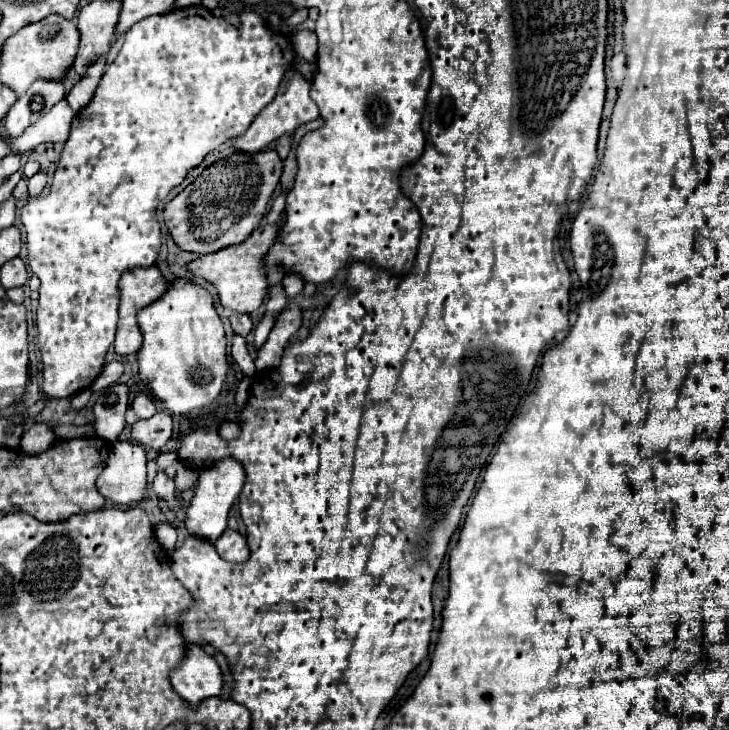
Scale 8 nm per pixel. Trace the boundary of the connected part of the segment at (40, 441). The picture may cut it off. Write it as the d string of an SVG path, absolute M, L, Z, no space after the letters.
M34 423L22 435L20 449L24 453L28 453L28 455L38 455L38 453L50 449L54 445L54 441L56 441L56 435L54 435L52 425L48 425L48 423Z

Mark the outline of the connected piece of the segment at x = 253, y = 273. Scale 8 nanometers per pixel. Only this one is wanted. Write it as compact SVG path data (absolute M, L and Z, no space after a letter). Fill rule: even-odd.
M270 223L266 227L258 227L256 231L252 231L252 235L244 243L224 247L222 251L214 251L210 255L202 255L202 257L190 261L186 265L186 269L192 275L204 277L208 283L212 283L218 289L218 297L220 297L222 307L236 311L236 313L252 313L262 305L262 299L268 289L266 271L262 269L262 257L266 255L266 251L274 243L278 229L280 227L270 225Z

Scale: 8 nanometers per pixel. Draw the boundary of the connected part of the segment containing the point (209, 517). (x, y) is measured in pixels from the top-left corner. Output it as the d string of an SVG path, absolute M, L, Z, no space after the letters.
M220 459L214 465L200 471L196 493L192 497L192 503L190 503L190 507L186 511L186 519L184 519L190 535L198 535L202 539L216 541L224 533L226 523L228 523L228 511L230 511L234 499L240 495L240 491L244 487L244 479L246 479L246 475L244 475L242 463L236 459Z

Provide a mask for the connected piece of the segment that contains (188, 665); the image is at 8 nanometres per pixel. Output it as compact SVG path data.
M188 643L186 659L170 673L170 681L174 691L192 707L222 691L222 671L216 659L194 643Z

